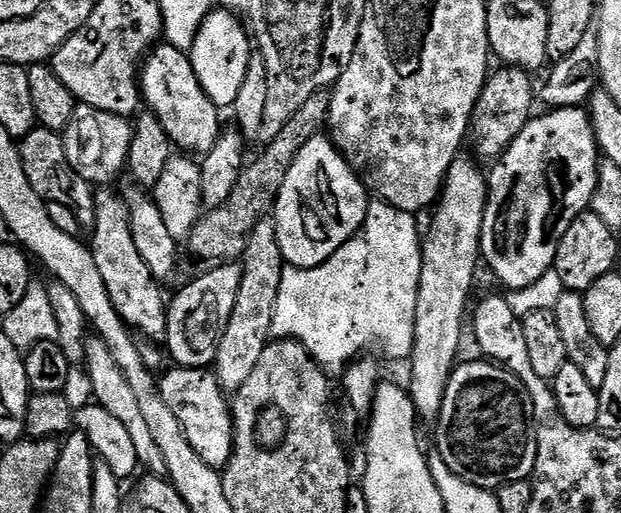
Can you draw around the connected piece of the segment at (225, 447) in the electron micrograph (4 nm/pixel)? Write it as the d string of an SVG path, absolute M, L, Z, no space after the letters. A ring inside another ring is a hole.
M177 366L171 370L165 370L158 379L162 401L166 401L174 417L178 417L190 445L194 445L194 453L198 453L206 465L217 469L227 467L232 455L232 413L224 388L211 370Z

